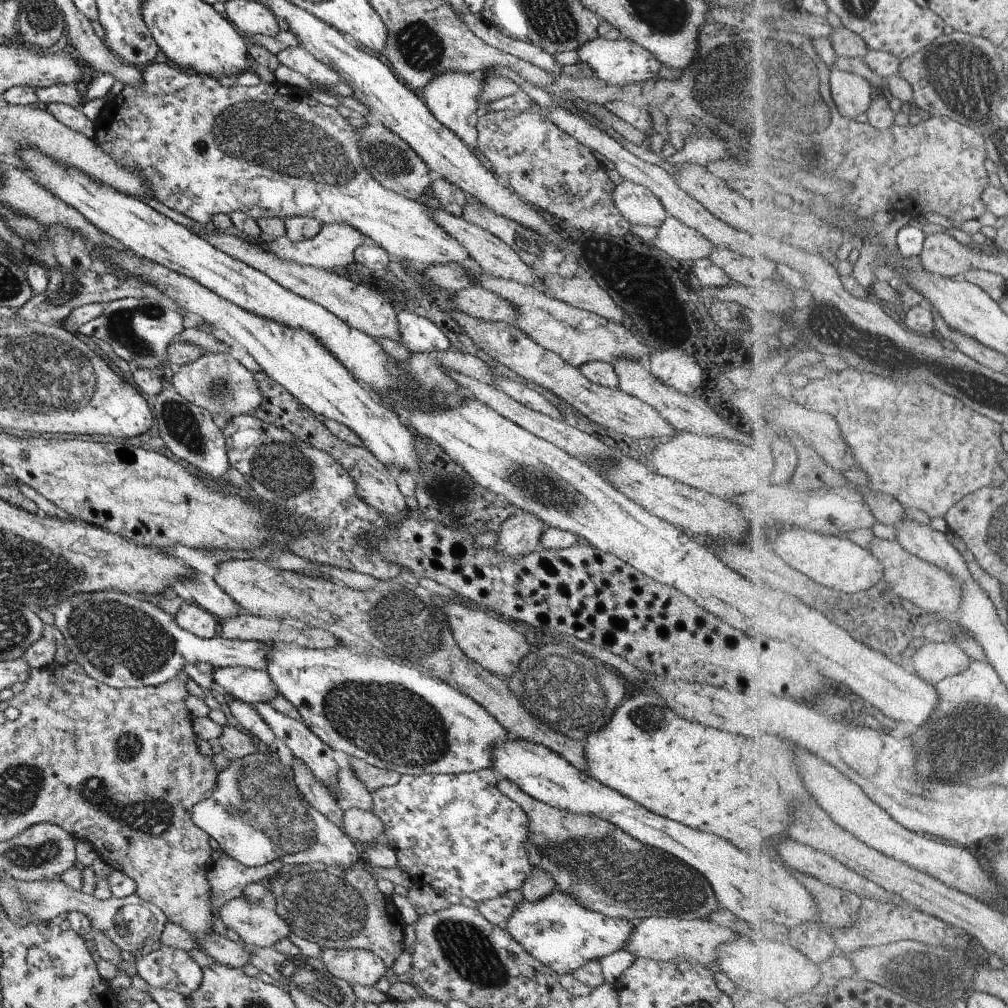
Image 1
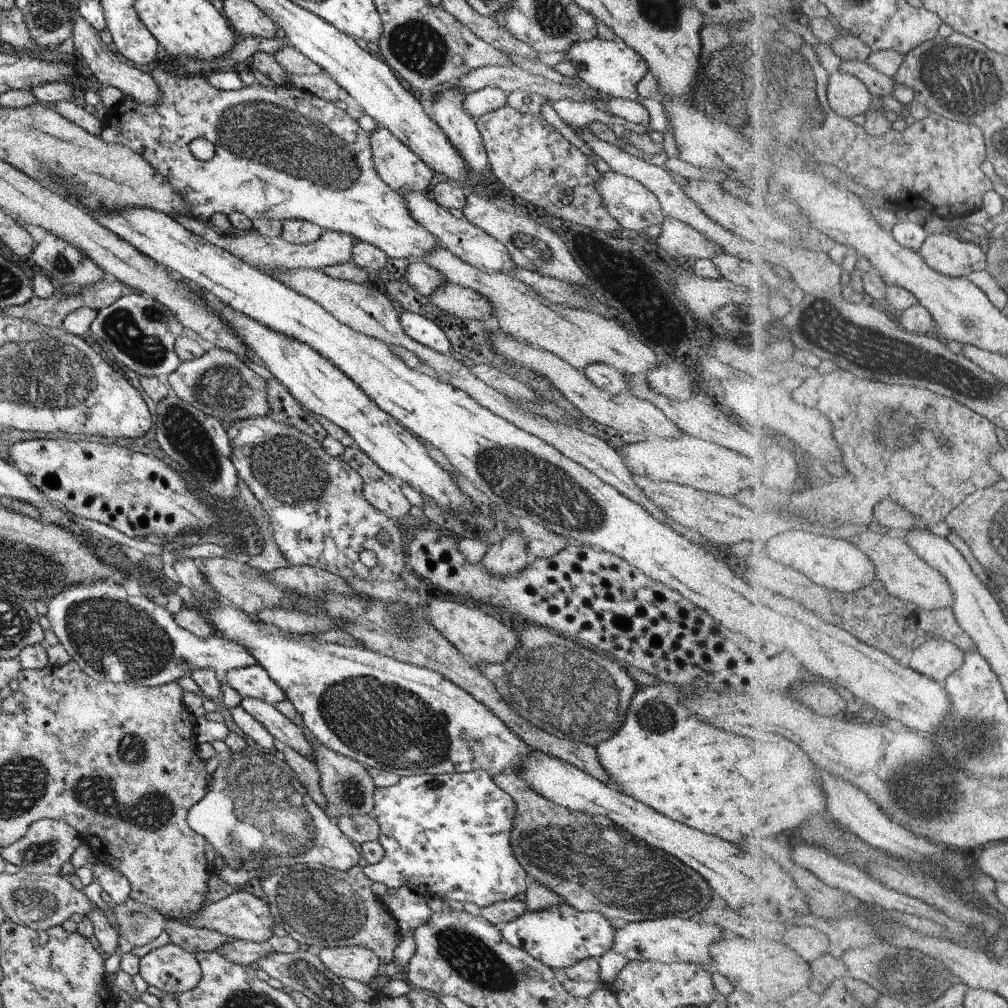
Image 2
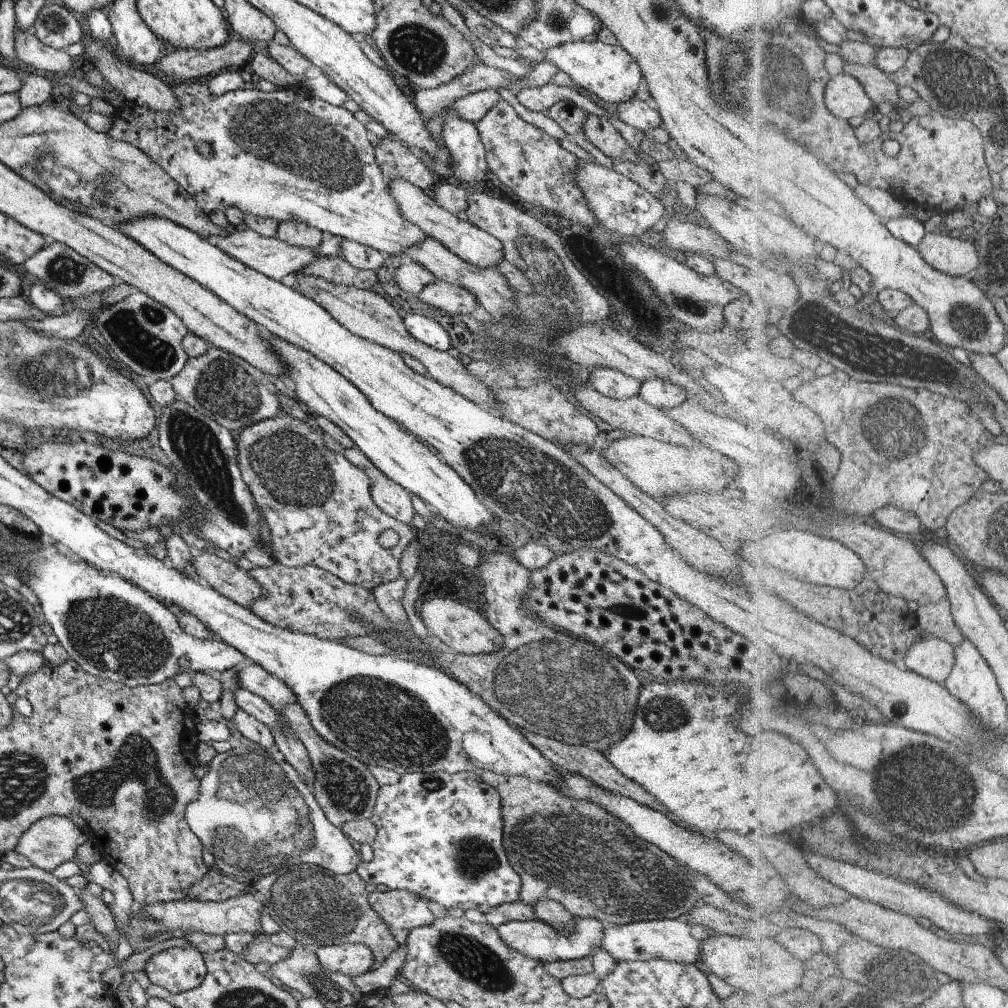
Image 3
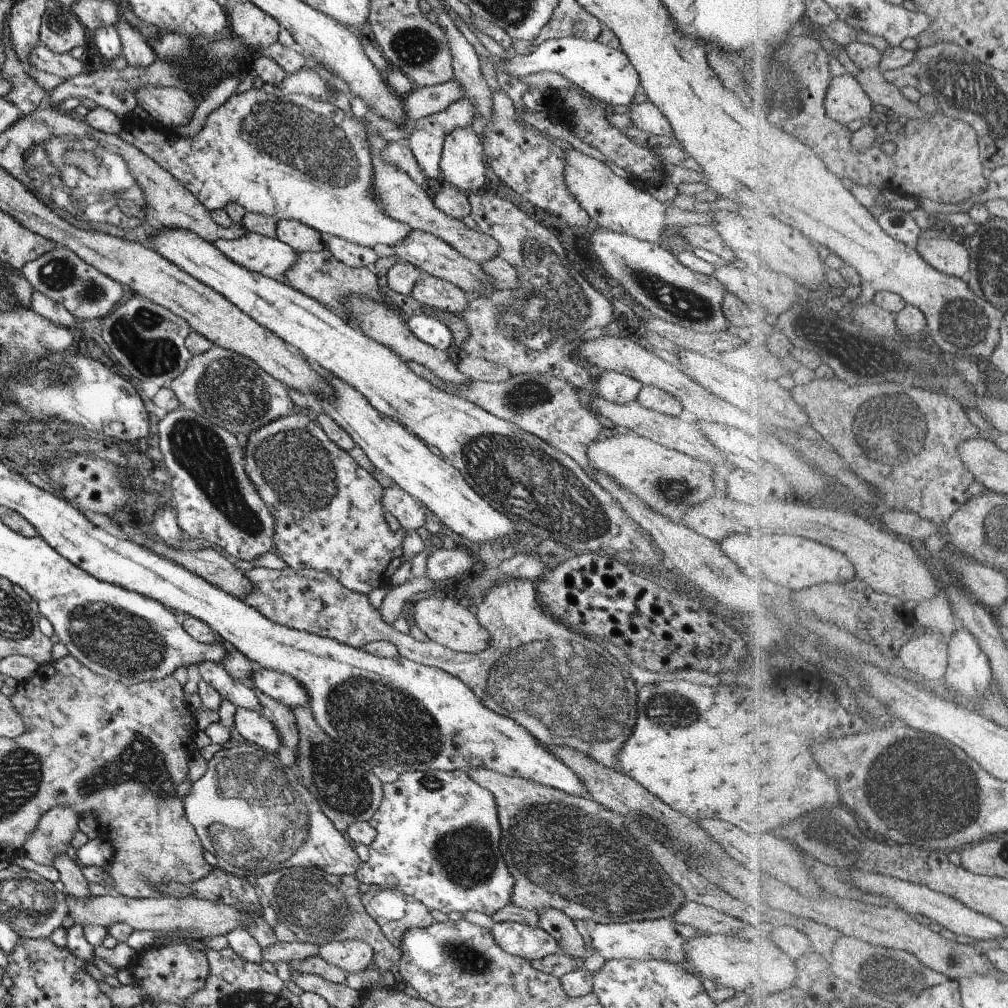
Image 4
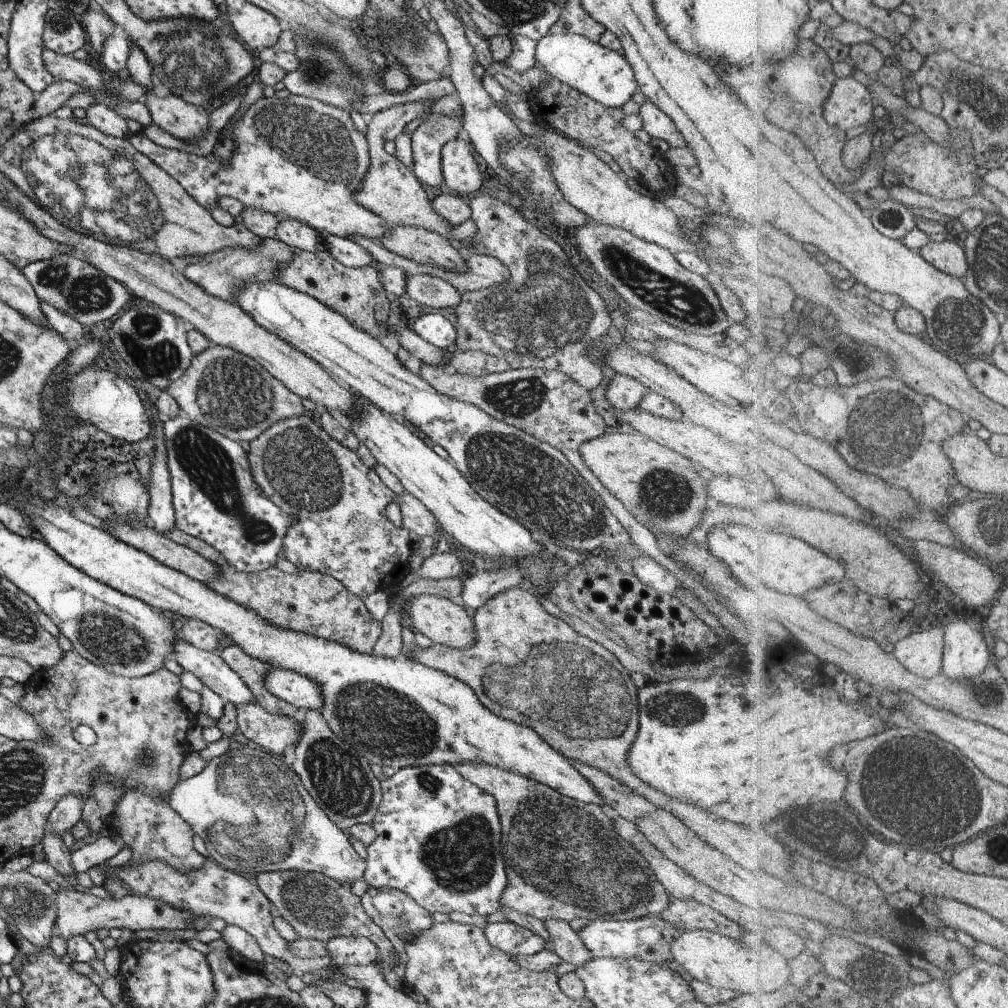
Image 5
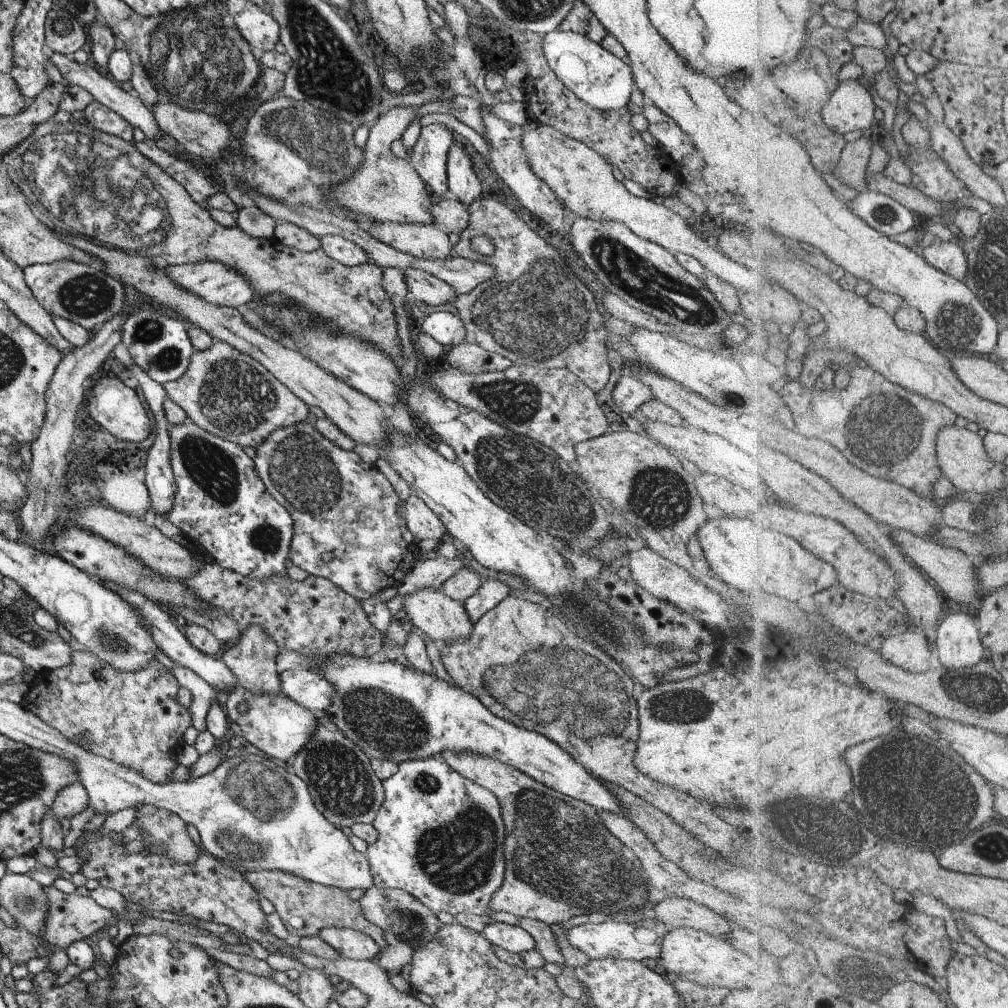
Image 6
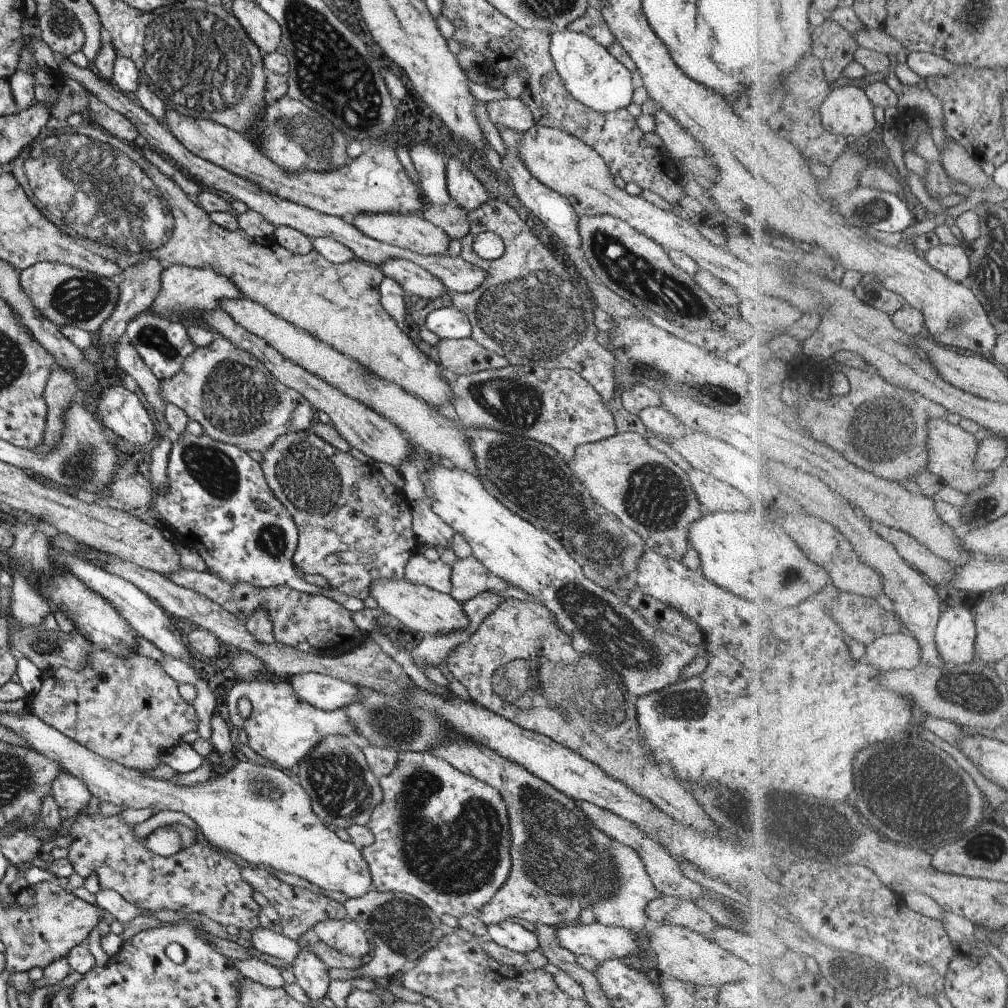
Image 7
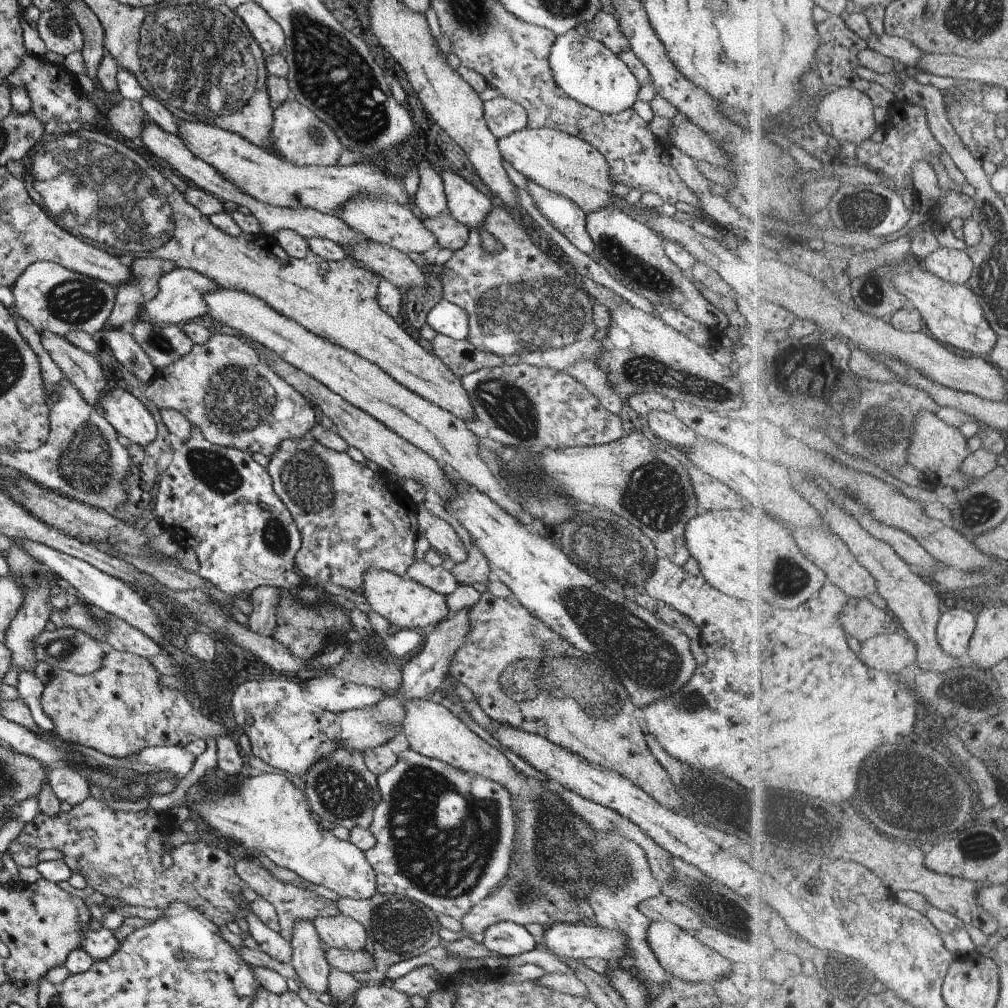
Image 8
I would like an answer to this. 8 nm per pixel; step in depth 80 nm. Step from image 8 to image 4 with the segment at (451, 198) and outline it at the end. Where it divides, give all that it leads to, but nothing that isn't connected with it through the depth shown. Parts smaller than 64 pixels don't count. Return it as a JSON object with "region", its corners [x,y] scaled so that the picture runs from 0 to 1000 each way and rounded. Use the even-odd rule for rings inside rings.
{"region":[[[463,125],[447,129],[438,147],[438,181],[453,188],[475,190],[481,177],[479,155],[478,139],[469,133],[467,127]]]}

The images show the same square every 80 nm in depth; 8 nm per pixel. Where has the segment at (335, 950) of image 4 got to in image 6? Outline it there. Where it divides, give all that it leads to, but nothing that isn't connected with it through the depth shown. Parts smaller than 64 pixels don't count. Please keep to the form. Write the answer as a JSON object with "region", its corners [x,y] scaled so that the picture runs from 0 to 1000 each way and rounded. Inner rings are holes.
{"region":[[[318,921],[313,929],[342,951],[371,952],[377,942],[366,929],[352,921]]]}

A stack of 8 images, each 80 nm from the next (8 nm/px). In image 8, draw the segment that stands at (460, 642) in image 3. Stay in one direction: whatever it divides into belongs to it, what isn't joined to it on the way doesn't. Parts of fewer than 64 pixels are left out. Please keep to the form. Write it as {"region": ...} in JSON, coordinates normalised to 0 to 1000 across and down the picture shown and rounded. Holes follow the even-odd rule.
{"region":[[[381,565],[362,566],[359,591],[365,596],[368,606],[383,613],[386,619],[399,624],[412,624],[421,628],[435,617],[441,615],[446,608],[439,590],[404,571],[397,572]]]}

